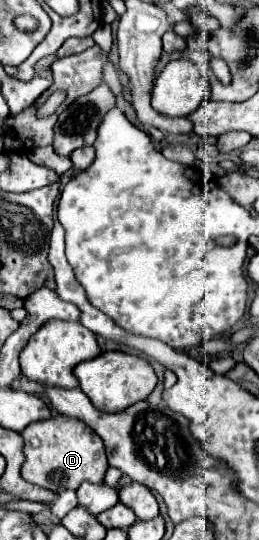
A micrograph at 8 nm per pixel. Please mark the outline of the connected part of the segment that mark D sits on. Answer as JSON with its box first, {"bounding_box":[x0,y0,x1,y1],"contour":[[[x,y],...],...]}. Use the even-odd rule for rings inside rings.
{"bounding_box":[22,415,108,493],"contour":[[[58,415],[28,425],[22,431],[22,437],[26,453],[22,477],[28,483],[60,493],[66,489],[78,489],[82,481],[90,481],[96,485],[104,481],[108,469],[104,443],[100,441],[100,437],[96,437],[96,433],[92,433],[92,429],[88,429],[88,425],[80,425],[80,421],[72,421],[70,417]]]}

